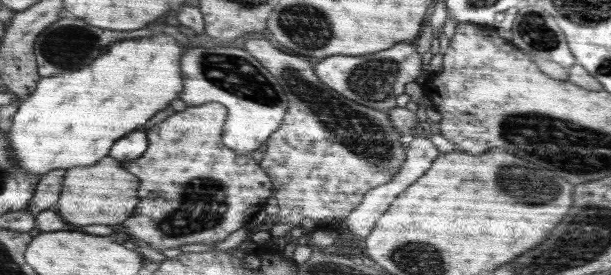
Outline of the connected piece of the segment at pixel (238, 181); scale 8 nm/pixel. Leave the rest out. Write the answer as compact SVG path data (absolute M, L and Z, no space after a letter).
M216 101L187 107L186 111L180 111L150 127L146 131L146 135L150 135L150 151L146 151L146 155L140 159L126 163L126 167L130 167L130 171L142 179L142 187L138 189L142 203L138 203L136 215L132 215L124 227L128 229L128 235L134 235L131 239L146 241L156 250L180 248L191 243L210 245L224 241L230 233L251 221L252 215L258 213L258 209L263 209L262 205L272 193L271 179L268 179L266 172L262 171L251 154L236 155L235 151L223 144L226 107Z

